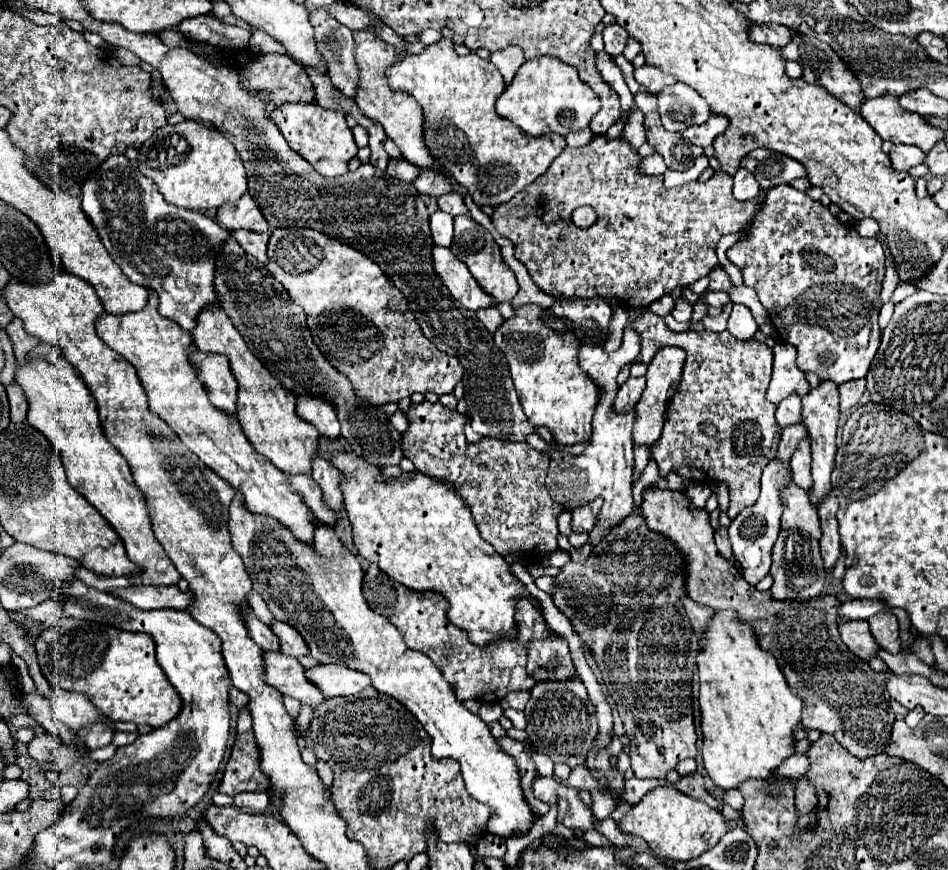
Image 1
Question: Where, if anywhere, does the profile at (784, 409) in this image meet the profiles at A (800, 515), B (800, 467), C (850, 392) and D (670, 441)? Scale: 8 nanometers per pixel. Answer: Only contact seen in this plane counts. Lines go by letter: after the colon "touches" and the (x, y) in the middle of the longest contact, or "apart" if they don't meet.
A: apart
B: apart
C: apart
D: touches (776, 418)

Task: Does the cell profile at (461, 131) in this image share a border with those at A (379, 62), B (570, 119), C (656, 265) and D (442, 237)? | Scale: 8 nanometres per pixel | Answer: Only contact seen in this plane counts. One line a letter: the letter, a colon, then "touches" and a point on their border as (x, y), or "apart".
A: touches (408, 93)
B: touches (518, 125)
C: touches (533, 181)
D: apart

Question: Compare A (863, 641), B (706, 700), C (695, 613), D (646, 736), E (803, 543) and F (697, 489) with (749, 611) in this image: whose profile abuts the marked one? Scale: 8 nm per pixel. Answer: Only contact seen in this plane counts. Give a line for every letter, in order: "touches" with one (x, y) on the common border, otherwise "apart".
A: touches (845, 643)
B: touches (772, 653)
C: touches (700, 602)
D: touches (672, 543)
E: touches (792, 599)
F: touches (690, 501)

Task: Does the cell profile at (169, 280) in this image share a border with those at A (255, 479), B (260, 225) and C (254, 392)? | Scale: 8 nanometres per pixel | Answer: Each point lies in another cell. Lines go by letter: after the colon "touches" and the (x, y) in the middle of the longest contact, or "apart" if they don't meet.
A: touches (165, 315)
B: touches (222, 226)
C: touches (201, 313)

